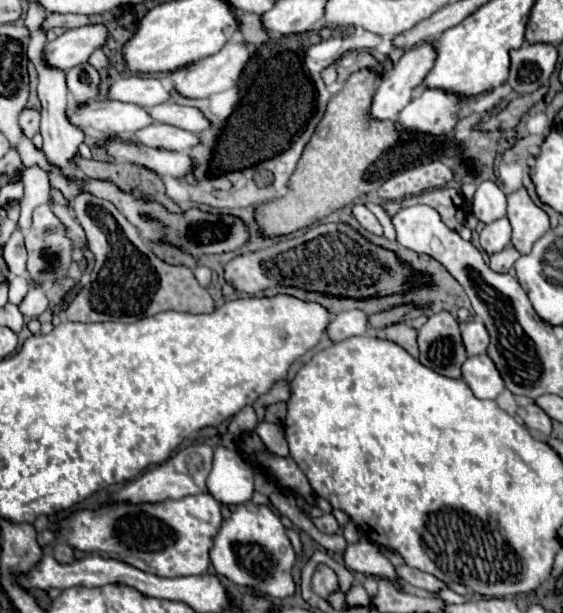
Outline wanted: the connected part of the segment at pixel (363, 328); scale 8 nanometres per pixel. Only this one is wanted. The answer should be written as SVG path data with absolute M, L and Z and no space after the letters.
M350 310L336 314L328 326L328 336L334 342L346 340L350 336L360 336L368 332L368 316L362 310Z

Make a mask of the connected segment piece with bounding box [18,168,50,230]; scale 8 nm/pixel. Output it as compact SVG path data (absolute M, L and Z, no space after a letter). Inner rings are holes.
M28 168L24 172L24 198L20 202L20 220L18 228L28 230L32 224L32 210L40 204L46 204L50 196L48 176L40 172L40 168Z

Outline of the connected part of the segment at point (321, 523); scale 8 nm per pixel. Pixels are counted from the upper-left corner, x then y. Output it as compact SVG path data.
M322 514L320 518L314 518L314 524L324 534L334 534L340 528L338 522L336 522L336 518L332 514Z

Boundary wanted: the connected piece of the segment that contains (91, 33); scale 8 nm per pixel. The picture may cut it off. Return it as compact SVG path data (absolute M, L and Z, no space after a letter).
M86 24L66 30L62 36L48 44L48 64L66 72L76 64L86 62L96 48L106 46L108 36L110 32L106 24Z

